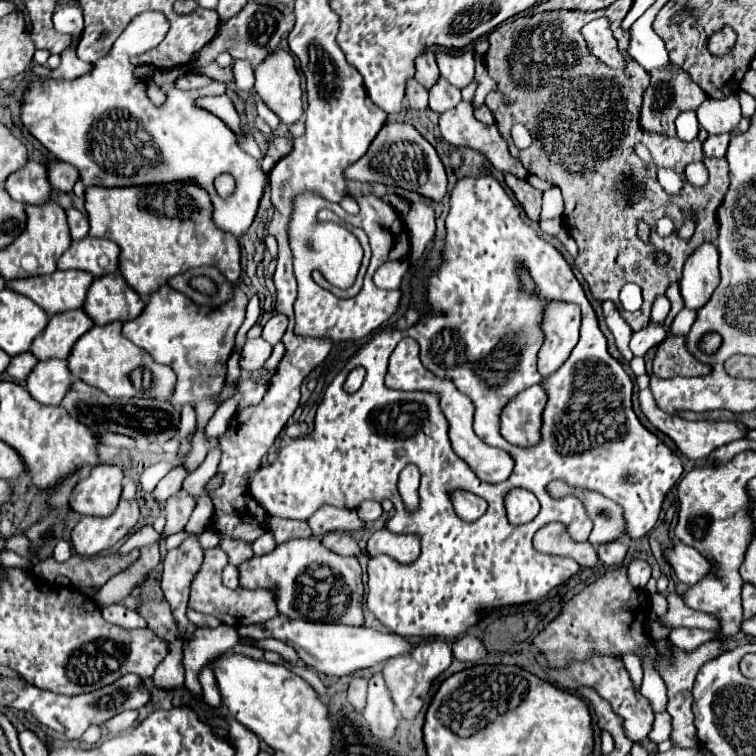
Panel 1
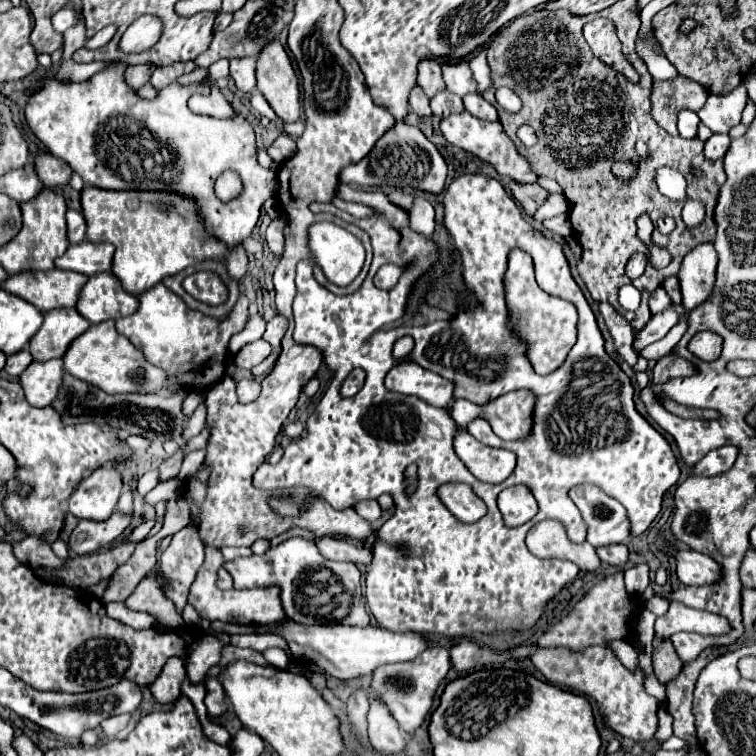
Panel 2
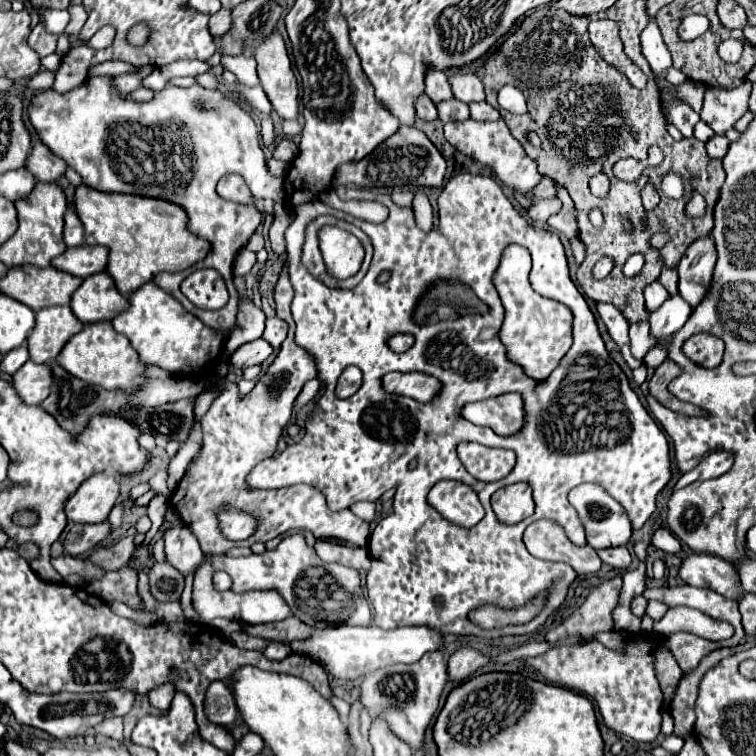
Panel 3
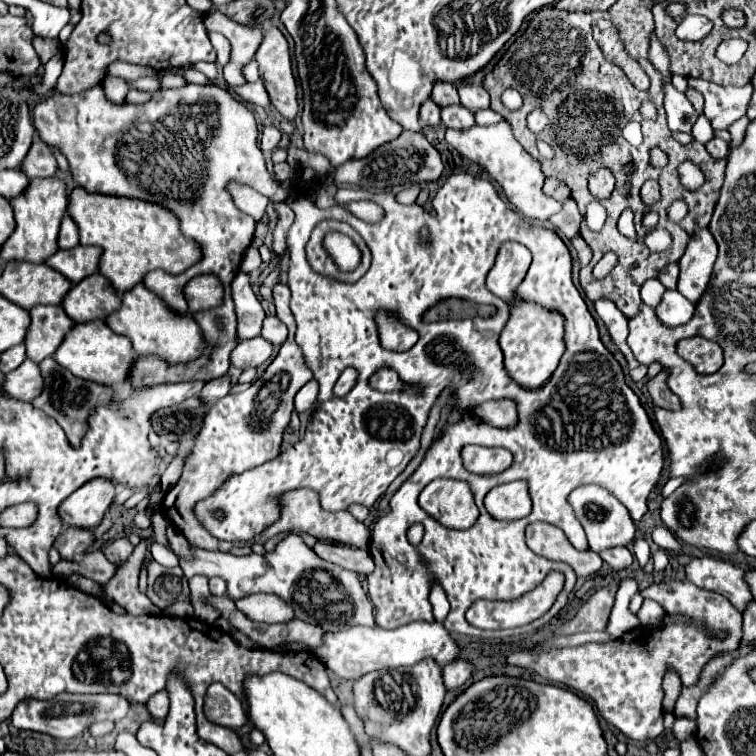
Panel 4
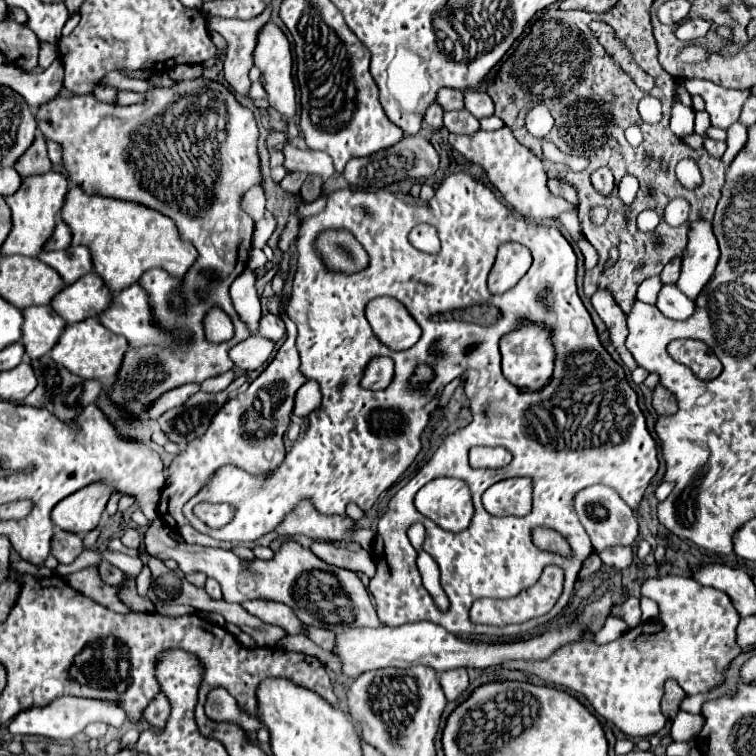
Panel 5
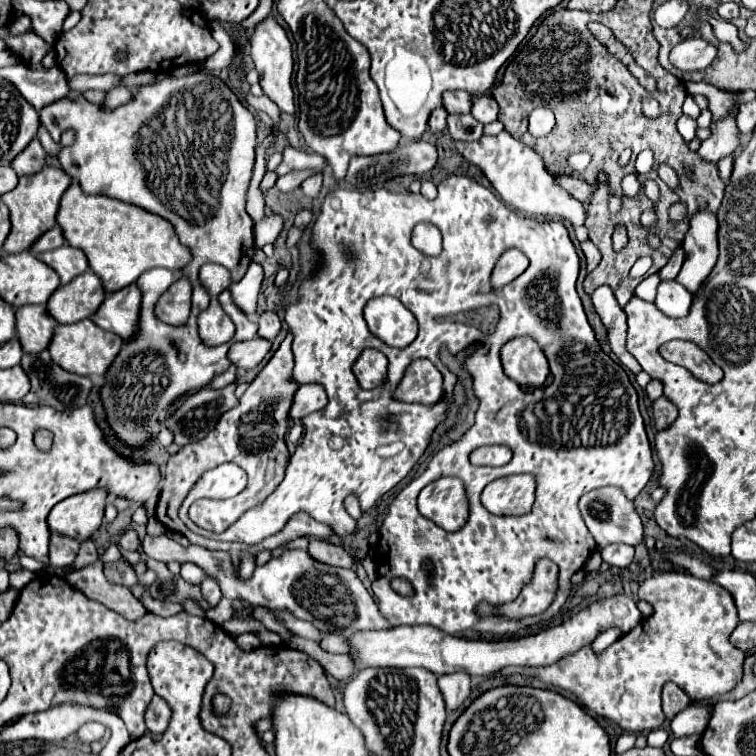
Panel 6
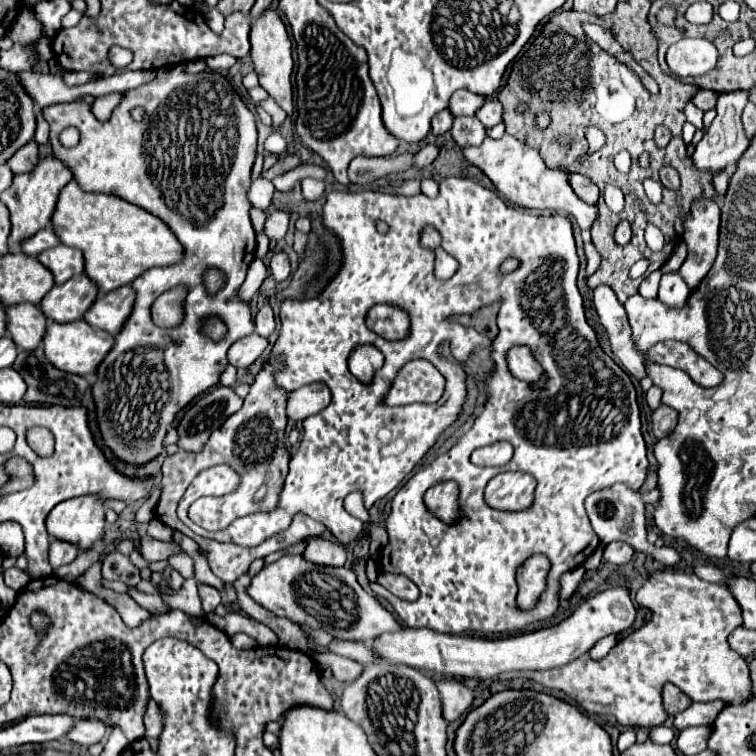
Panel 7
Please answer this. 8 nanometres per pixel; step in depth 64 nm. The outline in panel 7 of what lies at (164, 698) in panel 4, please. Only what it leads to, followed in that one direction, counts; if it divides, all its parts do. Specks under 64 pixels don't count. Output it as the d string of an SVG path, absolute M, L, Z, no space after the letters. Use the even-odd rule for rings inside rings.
M150 700L148 708L146 708L146 714L144 714L146 738L158 738L160 736L160 732L162 732L162 720L164 720L164 714L162 714L158 702Z

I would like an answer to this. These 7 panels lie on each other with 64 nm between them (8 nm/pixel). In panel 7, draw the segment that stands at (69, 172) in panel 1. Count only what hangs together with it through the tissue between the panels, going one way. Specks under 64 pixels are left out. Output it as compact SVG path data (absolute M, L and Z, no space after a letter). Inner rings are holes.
M32 140L26 146L22 146L22 150L18 150L18 154L14 154L14 158L10 158L10 162L6 162L10 166L10 170L14 170L14 174L24 174L36 168L38 164L38 144Z

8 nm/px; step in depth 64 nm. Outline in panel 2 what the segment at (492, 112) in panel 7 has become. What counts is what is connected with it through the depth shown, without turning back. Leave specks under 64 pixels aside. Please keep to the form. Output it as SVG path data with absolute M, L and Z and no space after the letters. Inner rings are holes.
M468 60L460 62L444 62L442 64L442 78L448 90L454 90L454 94L464 96L468 92L476 92L476 80L472 78L472 70L468 66Z

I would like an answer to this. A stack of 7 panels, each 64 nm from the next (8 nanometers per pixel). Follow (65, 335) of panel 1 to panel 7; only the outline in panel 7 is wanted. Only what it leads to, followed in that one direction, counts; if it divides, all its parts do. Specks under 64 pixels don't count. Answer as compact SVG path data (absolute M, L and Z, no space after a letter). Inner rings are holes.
M18 304L8 308L10 326L8 334L14 336L14 342L20 350L34 350L48 326L48 318L42 314L42 310L36 304Z

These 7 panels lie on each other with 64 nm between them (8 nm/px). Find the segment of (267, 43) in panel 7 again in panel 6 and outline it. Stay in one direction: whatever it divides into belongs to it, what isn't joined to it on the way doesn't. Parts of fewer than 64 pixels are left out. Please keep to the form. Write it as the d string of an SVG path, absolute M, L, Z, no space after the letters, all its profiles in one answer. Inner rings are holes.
M268 16L264 22L260 22L252 34L252 48L250 48L250 56L254 62L254 68L260 72L260 86L264 90L264 94L276 102L276 106L286 112L286 114L294 114L294 92L290 86L290 78L292 78L292 44L284 32L284 28L274 20L274 16Z

